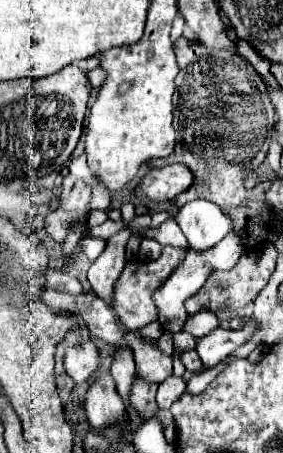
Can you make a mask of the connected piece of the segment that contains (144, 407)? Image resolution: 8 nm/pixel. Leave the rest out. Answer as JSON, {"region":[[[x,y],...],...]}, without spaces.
{"region":[[[135,375],[135,381],[133,381],[131,393],[129,393],[129,405],[131,405],[131,409],[139,411],[141,421],[151,419],[159,409],[155,403],[157,387],[159,387],[159,383],[147,383]]]}

